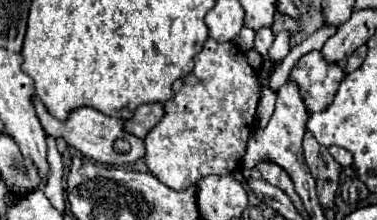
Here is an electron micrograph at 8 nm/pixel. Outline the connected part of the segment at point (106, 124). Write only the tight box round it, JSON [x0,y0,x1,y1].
[33,99,145,165]

